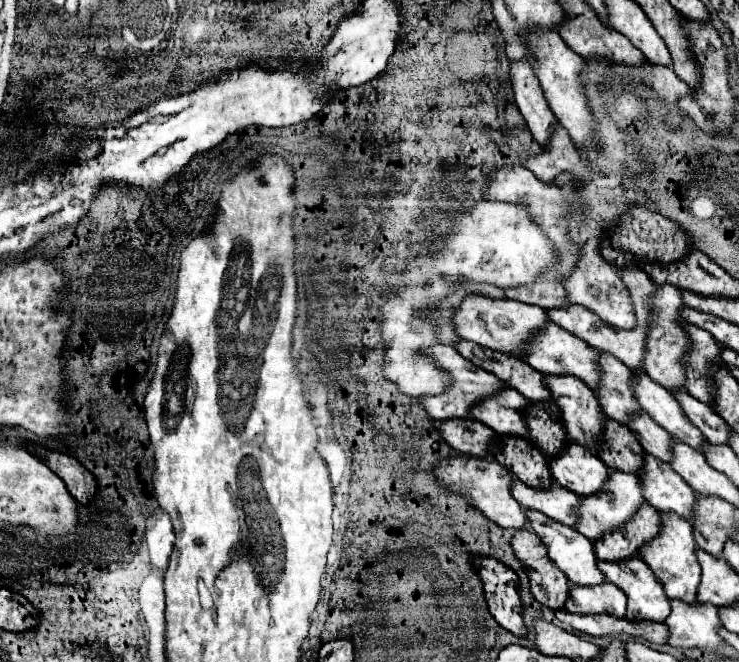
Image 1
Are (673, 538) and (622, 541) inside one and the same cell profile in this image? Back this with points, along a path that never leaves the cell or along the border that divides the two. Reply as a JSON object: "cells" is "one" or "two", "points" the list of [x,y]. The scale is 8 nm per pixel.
{"cells":"two","points":[[640,556],[641,550],[649,546],[665,530],[665,522],[662,521],[663,514]]}

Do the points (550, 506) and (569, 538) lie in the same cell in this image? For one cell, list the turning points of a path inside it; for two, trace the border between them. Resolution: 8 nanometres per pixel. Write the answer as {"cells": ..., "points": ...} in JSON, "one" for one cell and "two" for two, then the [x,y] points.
{"cells":"two","points":[[526,511],[542,512],[545,516],[548,516],[549,518],[552,518],[553,520],[560,522],[561,524],[567,525],[568,527],[575,527]]}

